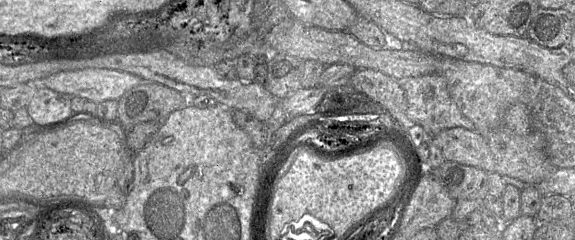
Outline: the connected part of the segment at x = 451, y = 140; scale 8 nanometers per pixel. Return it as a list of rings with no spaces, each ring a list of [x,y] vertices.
[[[454,127],[444,129],[430,139],[441,149],[445,160],[495,172],[487,140],[476,130]]]

